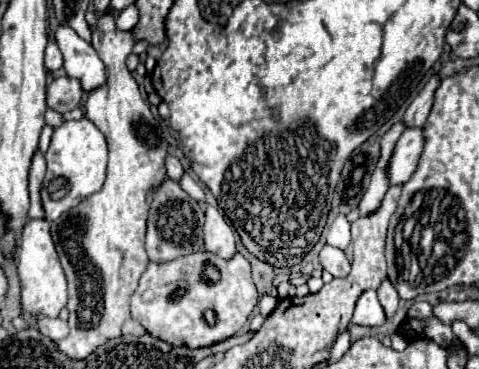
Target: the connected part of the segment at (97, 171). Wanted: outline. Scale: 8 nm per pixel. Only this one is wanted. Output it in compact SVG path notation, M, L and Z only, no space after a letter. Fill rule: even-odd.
M85 116L81 120L63 122L55 128L49 150L45 154L47 174L41 188L41 200L47 220L57 220L63 212L79 204L79 200L97 192L105 180L107 166L107 142L103 132Z

